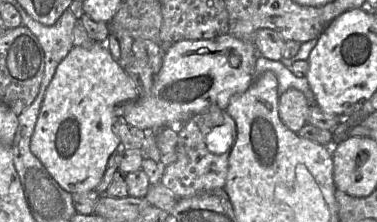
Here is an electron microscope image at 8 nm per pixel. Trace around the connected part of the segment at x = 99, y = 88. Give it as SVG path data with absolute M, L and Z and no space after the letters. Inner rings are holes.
M95 42L89 47L73 46L57 66L47 87L31 137L30 150L65 191L78 194L94 190L103 178L110 156L121 145L113 131L114 122L119 119L115 115L115 106L133 102L137 98L134 82L113 58L105 43Z

